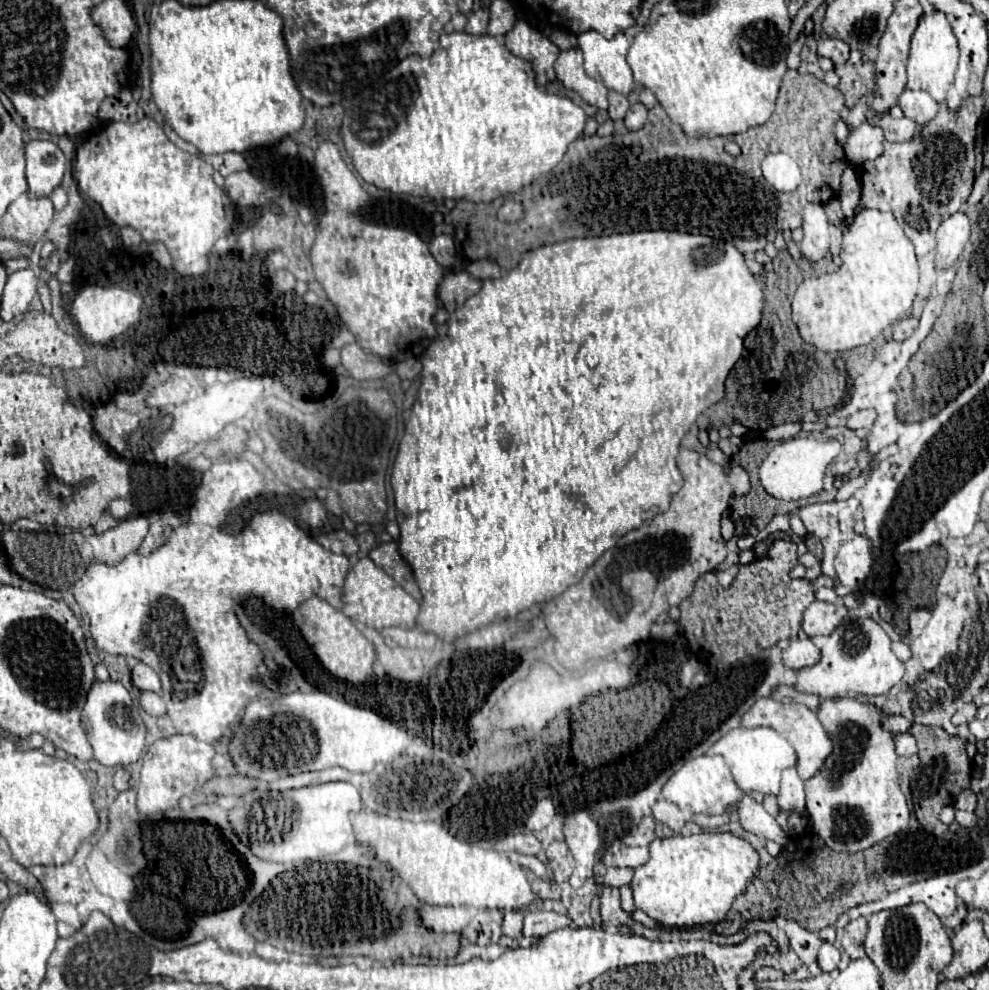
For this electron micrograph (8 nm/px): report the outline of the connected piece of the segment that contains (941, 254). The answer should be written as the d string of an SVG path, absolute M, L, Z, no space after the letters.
M962 212L946 218L936 232L936 268L950 268L970 240L970 218Z

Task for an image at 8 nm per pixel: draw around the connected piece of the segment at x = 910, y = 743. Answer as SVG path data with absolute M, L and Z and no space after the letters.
M900 734L898 738L896 738L896 752L900 754L900 756L912 756L912 754L916 754L918 752L918 748L916 748L916 740L914 740L914 736L912 734Z

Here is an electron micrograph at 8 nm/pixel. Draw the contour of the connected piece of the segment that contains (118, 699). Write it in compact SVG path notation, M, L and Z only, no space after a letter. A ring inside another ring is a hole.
M94 680L86 696L86 704L84 704L80 720L84 726L86 738L94 750L96 762L104 766L128 766L128 764L134 764L142 756L144 744L146 744L146 726L128 690L122 686L122 682Z

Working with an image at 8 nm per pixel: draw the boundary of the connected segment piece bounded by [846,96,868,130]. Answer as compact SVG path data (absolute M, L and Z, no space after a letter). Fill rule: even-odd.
M864 96L864 98L854 106L854 110L848 114L848 118L846 118L848 130L854 130L854 128L860 126L860 122L864 120L864 110L866 110L866 108L868 108L868 98Z

